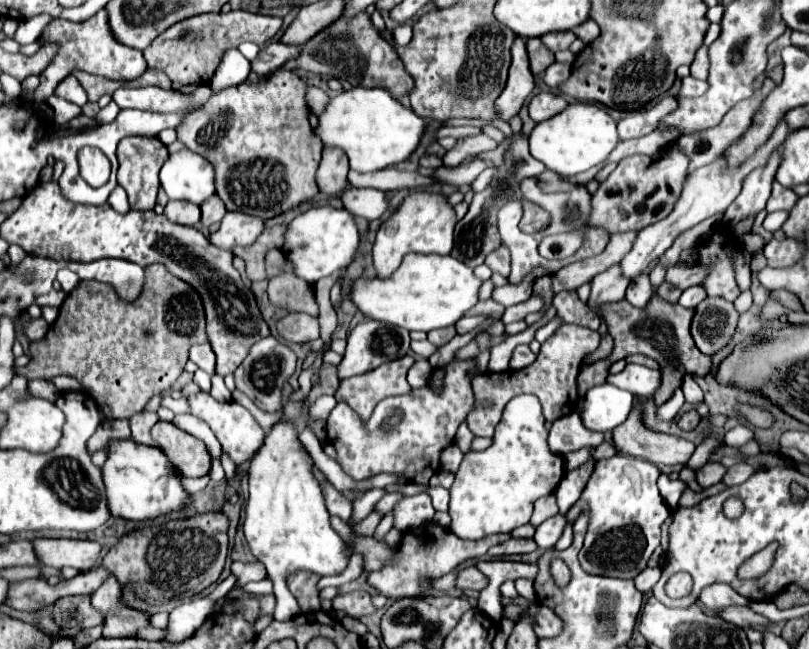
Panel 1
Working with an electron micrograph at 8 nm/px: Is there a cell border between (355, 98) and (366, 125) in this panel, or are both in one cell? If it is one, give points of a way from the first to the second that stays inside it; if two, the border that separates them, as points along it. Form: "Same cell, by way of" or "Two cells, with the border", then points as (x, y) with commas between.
Same cell, by way of (363, 110)

